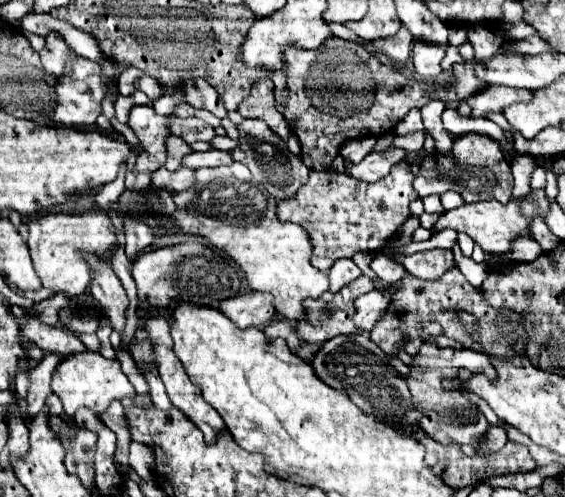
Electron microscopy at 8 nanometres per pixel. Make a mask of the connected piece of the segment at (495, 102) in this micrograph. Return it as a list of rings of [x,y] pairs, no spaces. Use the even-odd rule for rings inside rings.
[[[489,85],[475,97],[469,97],[467,103],[471,105],[471,117],[487,117],[491,113],[503,113],[503,109],[513,103],[527,103],[529,99],[533,99],[533,91],[529,89]]]

